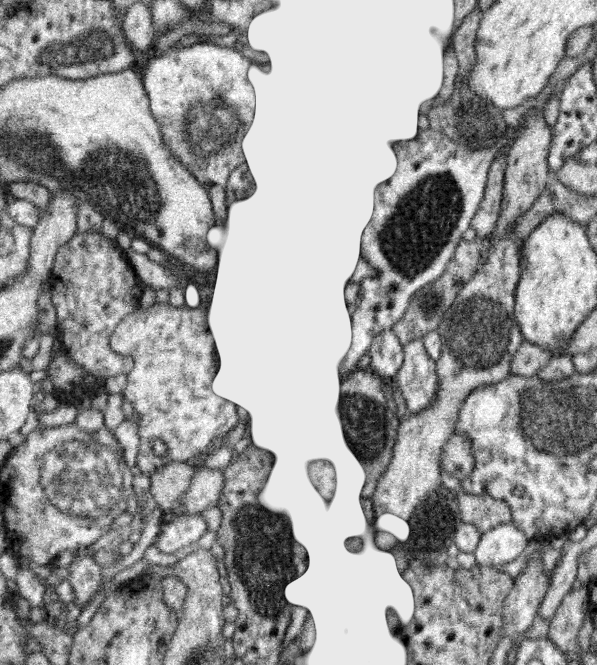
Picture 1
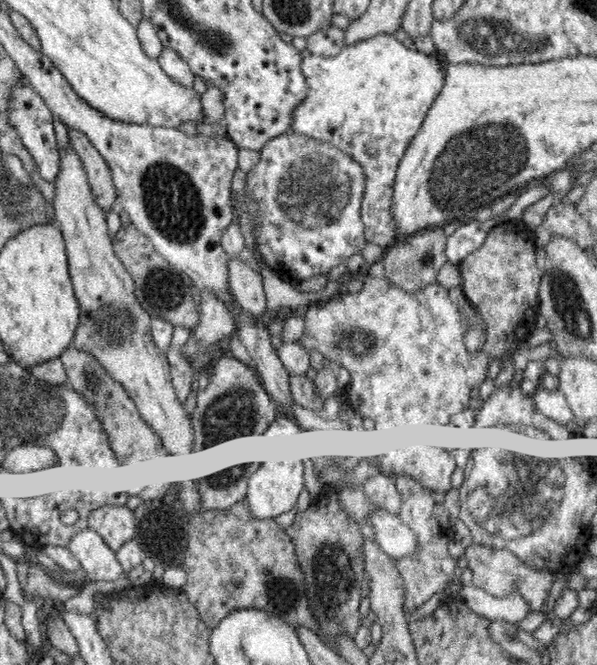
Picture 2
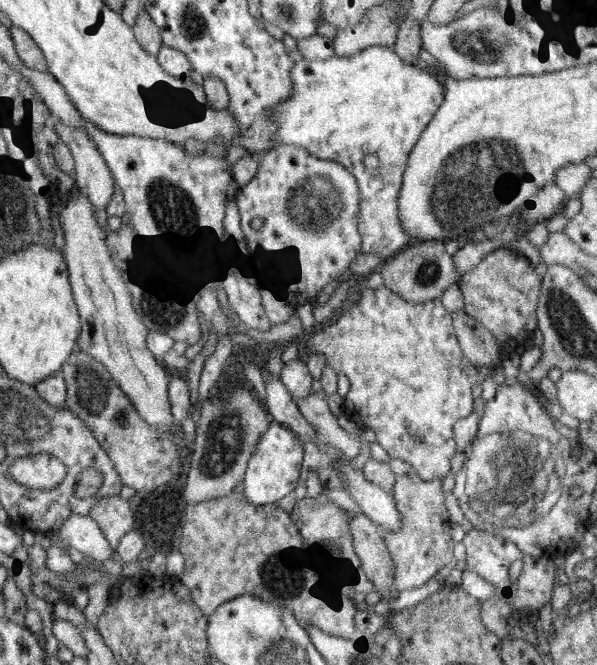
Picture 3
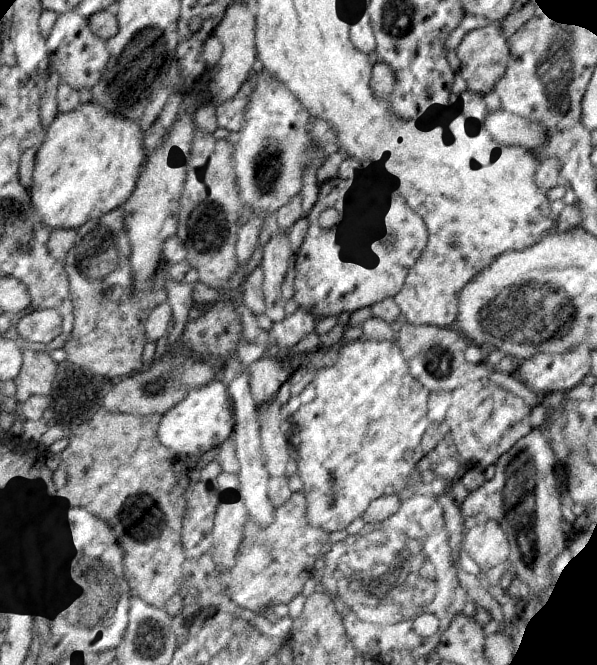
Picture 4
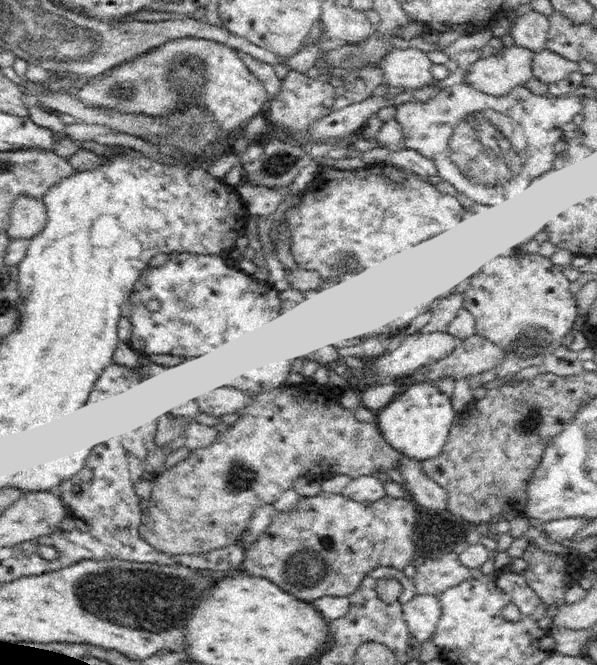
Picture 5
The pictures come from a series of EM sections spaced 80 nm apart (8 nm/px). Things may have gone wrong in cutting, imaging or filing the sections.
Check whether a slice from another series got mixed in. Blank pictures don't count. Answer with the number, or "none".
none

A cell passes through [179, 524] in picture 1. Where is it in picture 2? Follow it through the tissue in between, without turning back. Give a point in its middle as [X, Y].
[397, 539]

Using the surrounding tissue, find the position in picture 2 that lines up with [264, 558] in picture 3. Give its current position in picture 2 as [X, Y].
[265, 575]

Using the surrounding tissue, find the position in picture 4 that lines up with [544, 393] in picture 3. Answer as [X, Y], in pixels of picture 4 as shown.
[460, 527]

